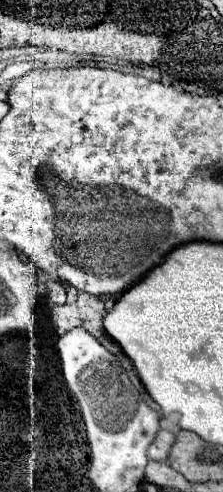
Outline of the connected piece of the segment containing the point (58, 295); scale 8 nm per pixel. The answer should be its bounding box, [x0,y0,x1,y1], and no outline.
[47,281,65,305]

